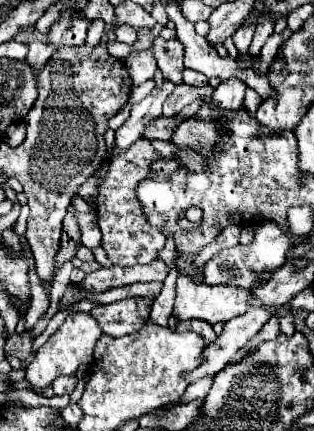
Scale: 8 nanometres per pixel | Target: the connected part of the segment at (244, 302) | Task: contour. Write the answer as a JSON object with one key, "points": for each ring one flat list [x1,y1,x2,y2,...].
{"points":[[184,272,178,274,178,296,176,296,176,304,174,304,174,314,178,316,178,320,190,320,190,318,200,318,206,320,210,324,216,322,228,322,234,316,242,316,244,312,248,312,250,306,258,304,258,300,254,300,252,292,246,288,234,288,230,284,220,284,220,286,208,286,208,284,196,284,194,280,190,280]]}

